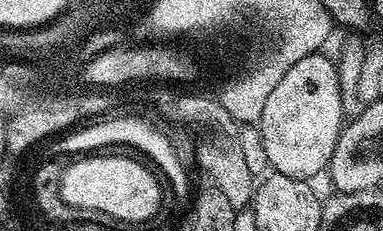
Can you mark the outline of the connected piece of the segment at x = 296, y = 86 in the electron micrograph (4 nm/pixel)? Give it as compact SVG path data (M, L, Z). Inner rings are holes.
M317 54L294 62L274 86L262 110L258 127L272 172L311 181L332 161L346 115L340 97L340 74L333 57Z

